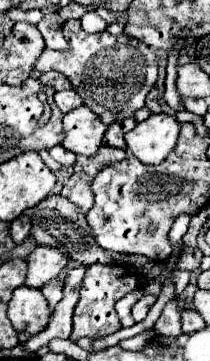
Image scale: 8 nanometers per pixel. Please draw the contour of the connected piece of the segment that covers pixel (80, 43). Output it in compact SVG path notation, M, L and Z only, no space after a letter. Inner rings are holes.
M68 20L64 24L64 38L70 44L70 52L42 52L34 64L40 74L48 70L64 74L72 82L72 88L80 94L82 102L96 112L106 126L114 124L116 120L130 118L136 110L144 108L144 98L158 80L156 54L144 42L128 38L126 34L88 34L80 28L80 20Z

